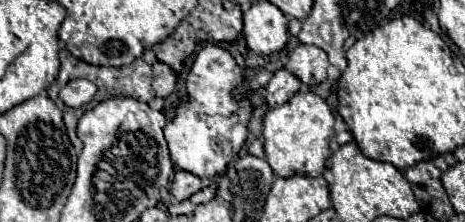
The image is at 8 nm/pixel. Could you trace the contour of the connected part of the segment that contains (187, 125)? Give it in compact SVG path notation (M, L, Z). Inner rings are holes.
M207 44L197 52L195 62L187 76L189 102L181 104L175 112L175 118L163 128L171 160L179 168L203 180L211 180L215 176L221 176L231 158L241 150L247 138L247 122L251 116L249 100L237 102L231 96L231 90L241 80L243 74L235 58L221 46Z

